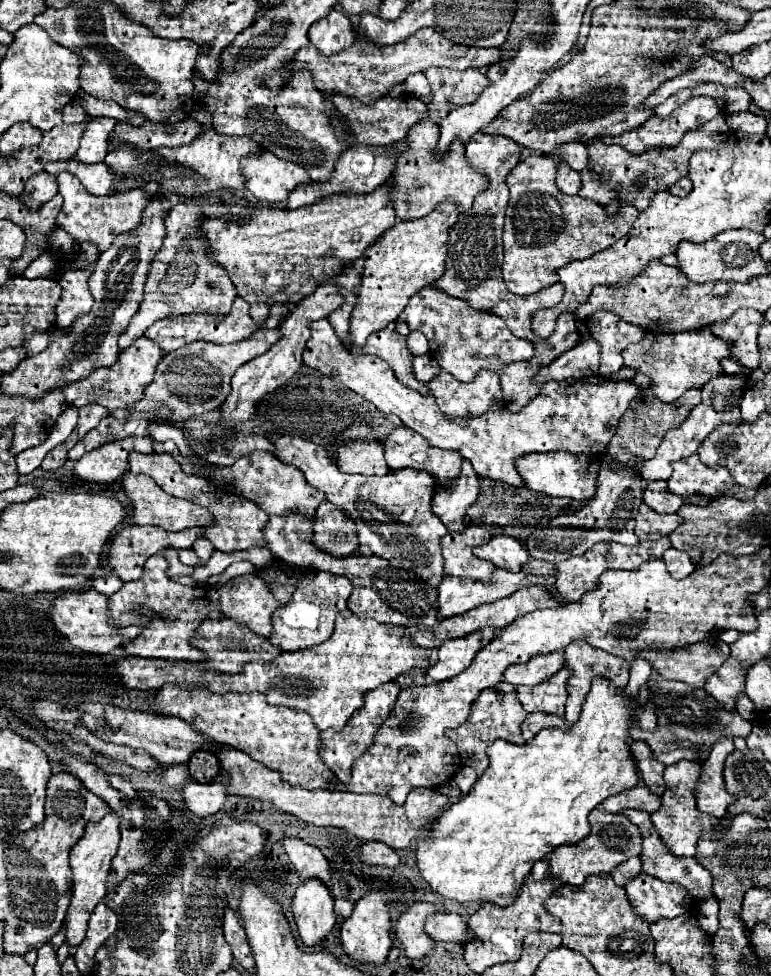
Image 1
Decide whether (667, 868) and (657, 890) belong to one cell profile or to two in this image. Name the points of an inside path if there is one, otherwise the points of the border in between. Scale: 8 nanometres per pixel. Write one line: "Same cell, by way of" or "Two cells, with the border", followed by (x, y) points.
Two cells, with the border (643, 872), (656, 877), (660, 881), (680, 885), (681, 888), (685, 889), (685, 892), (689, 893), (695, 904)

